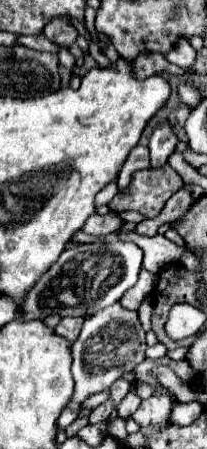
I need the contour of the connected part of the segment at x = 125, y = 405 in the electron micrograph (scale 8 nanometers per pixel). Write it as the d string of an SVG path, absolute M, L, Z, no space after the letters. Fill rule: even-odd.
M129 392L129 394L121 400L121 404L117 406L117 416L119 416L119 418L129 418L139 404L141 404L141 398L135 396L133 392Z

